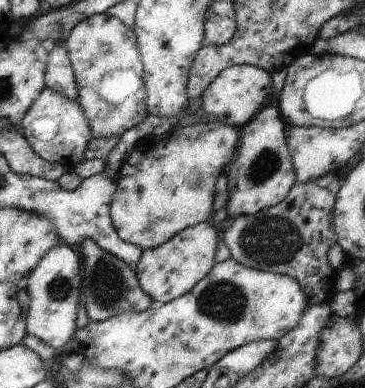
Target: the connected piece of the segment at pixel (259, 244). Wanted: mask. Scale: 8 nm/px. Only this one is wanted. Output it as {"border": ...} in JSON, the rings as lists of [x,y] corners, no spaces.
{"border":[[[331,171],[319,179],[296,183],[283,203],[255,215],[228,219],[221,228],[220,238],[225,241],[230,257],[245,267],[296,279],[308,297],[309,305],[329,302],[337,292],[334,286],[337,273],[329,265],[327,253],[336,242],[329,216],[342,185],[339,178],[339,172]]]}

